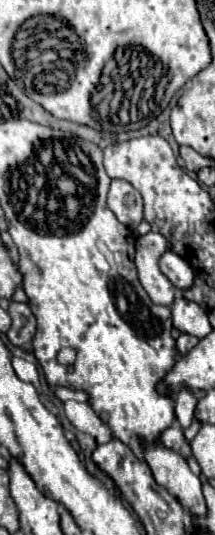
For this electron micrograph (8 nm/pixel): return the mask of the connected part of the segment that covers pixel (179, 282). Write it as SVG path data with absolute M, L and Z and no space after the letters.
M166 250L162 256L160 256L160 270L166 274L166 278L180 290L186 290L192 286L194 282L194 270L190 268L190 264L182 258L182 256L176 256L176 252L172 250Z

